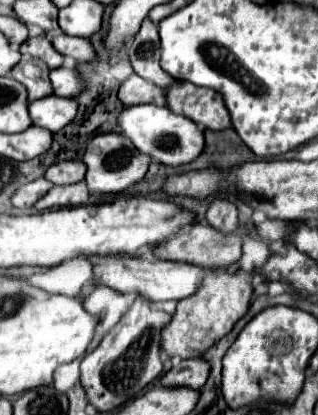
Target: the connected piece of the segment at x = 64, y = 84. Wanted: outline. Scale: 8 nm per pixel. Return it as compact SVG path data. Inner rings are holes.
M55 68L49 72L49 80L53 84L53 94L55 96L65 96L65 98L73 98L83 90L83 82L77 76L75 68Z

